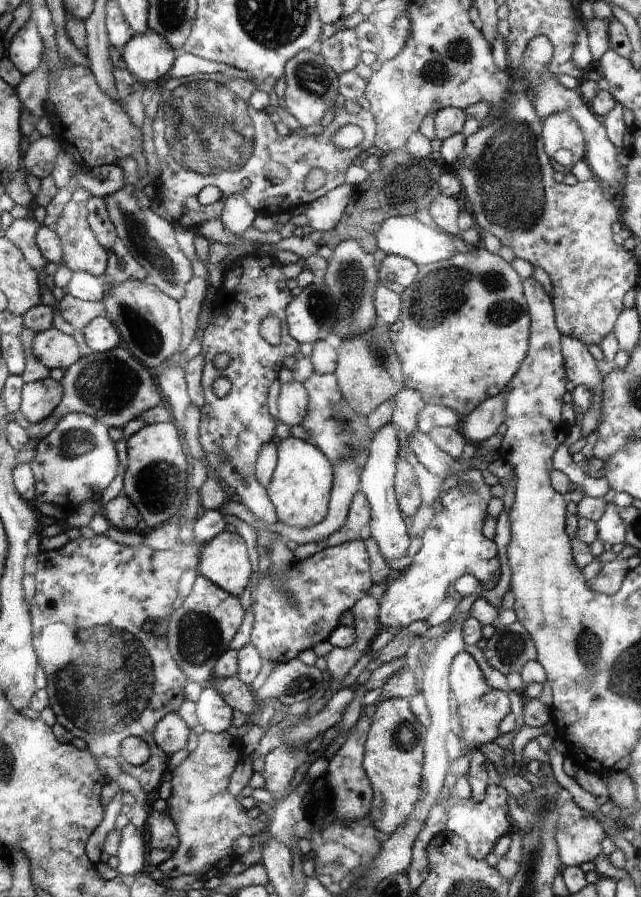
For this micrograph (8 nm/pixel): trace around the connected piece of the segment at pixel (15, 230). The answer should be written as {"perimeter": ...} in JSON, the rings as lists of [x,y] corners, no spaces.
{"perimeter":[[[34,217],[16,218],[6,235],[28,258],[36,270],[44,270],[49,260],[44,256],[38,244],[38,232],[44,224],[40,224]]]}

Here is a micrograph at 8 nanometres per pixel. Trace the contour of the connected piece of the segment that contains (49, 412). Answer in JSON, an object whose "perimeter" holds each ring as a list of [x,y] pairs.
{"perimeter":[[[48,377],[38,382],[26,383],[21,412],[32,423],[43,423],[51,418],[65,397],[63,381]]]}

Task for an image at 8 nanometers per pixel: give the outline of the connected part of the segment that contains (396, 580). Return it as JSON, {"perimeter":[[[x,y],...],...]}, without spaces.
{"perimeter":[[[474,469],[474,492],[464,494],[462,482],[458,479],[456,486],[441,490],[432,502],[434,520],[422,534],[420,551],[413,556],[415,560],[410,566],[390,579],[387,590],[379,599],[378,620],[381,629],[401,632],[416,620],[430,620],[430,616],[434,616],[434,612],[438,612],[438,608],[450,600],[450,596],[458,595],[454,592],[454,582],[466,572],[482,583],[483,590],[494,590],[498,584],[501,570],[497,546],[484,536],[484,522],[493,497],[482,472]]]}

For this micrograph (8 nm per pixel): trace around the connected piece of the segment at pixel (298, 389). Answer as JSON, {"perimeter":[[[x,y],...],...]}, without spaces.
{"perimeter":[[[303,383],[281,384],[278,394],[278,418],[288,426],[301,425],[308,412],[308,392]]]}

